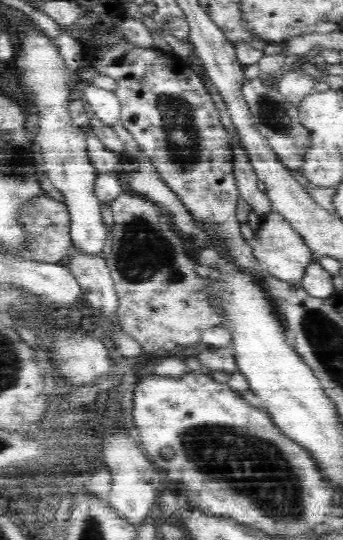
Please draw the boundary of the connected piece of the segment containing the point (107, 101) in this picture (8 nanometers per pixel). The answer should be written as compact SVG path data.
M90 84L85 88L83 98L107 127L114 126L117 118L120 117L120 102L114 91Z

